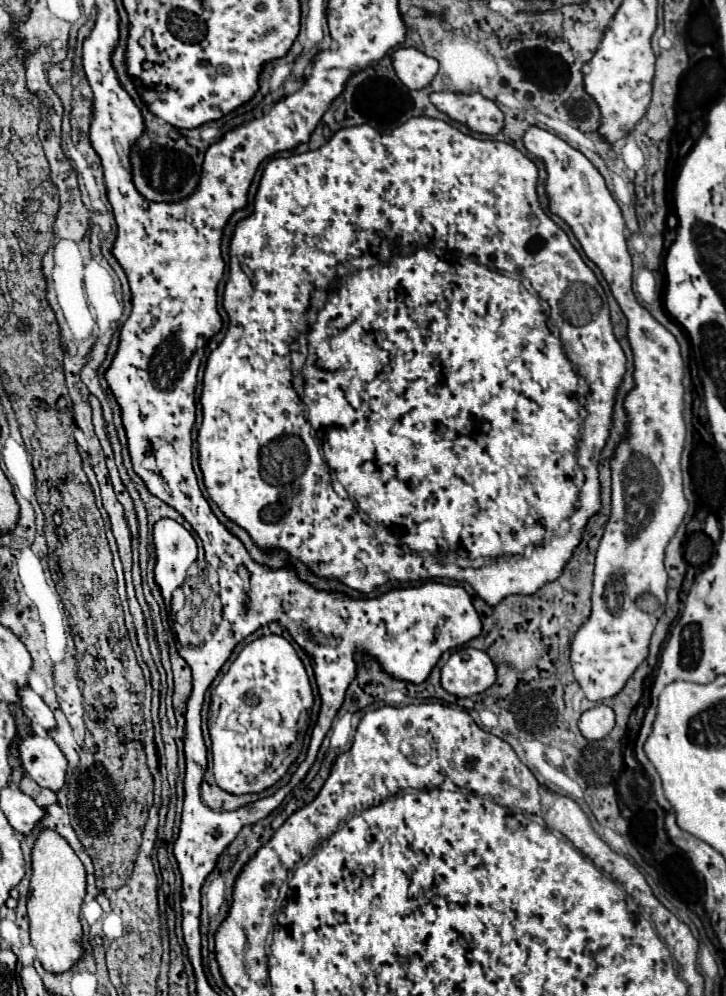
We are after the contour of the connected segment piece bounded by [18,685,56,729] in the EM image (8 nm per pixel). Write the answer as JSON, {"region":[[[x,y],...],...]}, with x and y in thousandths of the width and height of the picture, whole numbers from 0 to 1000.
{"region":[[[33,688],[33,690],[25,692],[25,700],[28,700],[28,710],[30,710],[33,718],[44,726],[52,726],[61,732],[74,732],[77,730],[77,724],[74,724],[72,714],[58,704],[58,700],[52,696],[47,696],[39,688]]]}

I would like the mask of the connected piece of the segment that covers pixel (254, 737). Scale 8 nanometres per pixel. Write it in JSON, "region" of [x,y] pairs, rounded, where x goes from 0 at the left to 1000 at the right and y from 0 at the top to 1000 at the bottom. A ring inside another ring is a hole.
{"region":[[[366,638],[342,646],[322,662],[311,678],[303,682],[300,690],[292,694],[292,710],[298,712],[289,714],[287,732],[292,742],[298,786],[309,794],[322,798],[358,796],[375,790],[386,780],[391,780],[416,752],[416,742],[424,732],[430,708],[433,698],[419,668],[410,662],[408,652],[391,640]]]}

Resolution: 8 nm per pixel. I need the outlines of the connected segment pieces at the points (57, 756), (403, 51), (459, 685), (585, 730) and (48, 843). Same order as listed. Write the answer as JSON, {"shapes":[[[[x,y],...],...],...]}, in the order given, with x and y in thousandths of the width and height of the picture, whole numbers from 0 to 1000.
{"shapes":[[[[39,738],[28,744],[25,756],[30,770],[55,790],[80,794],[88,788],[94,764],[74,742]]],[[[548,47],[537,53],[548,79],[565,89],[587,87],[603,71],[603,61],[570,47]]],[[[667,654],[623,656],[606,674],[609,690],[625,700],[667,696],[683,684],[678,662]]],[[[824,708],[813,714],[804,714],[796,724],[796,730],[799,736],[813,744],[832,742],[846,730],[846,714],[835,708]]],[[[55,832],[44,850],[44,883],[39,899],[41,943],[63,975],[88,977],[113,961],[110,909],[118,899],[118,874],[94,844],[74,832]]]]}

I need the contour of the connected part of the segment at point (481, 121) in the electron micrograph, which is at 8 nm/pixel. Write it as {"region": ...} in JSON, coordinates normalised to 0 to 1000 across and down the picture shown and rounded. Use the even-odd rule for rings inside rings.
{"region":[[[598,92],[592,100],[603,111],[614,113],[620,119],[642,126],[653,134],[686,136],[694,130],[694,115],[686,105],[661,93]]]}

